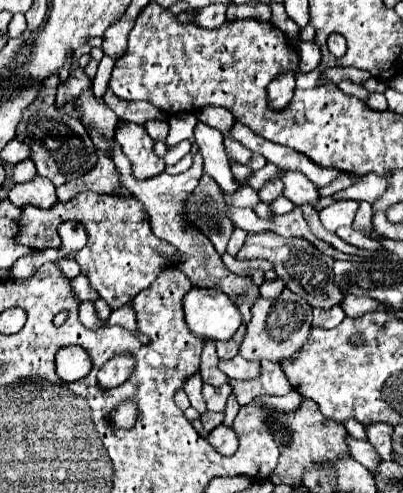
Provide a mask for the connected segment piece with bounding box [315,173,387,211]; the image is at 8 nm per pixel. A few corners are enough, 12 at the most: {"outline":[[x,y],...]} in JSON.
{"outline":[[369,173],[329,197],[320,197],[320,211],[339,199],[373,203],[385,193],[385,179]]}

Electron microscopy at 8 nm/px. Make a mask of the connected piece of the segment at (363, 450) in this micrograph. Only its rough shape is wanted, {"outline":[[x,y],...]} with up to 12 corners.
{"outline":[[347,437],[349,455],[365,467],[375,467],[379,455],[367,441]]}

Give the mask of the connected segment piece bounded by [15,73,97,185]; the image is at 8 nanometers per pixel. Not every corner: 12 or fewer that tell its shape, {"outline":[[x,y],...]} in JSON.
{"outline":[[59,77],[39,87],[15,137],[55,185],[97,163],[83,125],[55,109]]}

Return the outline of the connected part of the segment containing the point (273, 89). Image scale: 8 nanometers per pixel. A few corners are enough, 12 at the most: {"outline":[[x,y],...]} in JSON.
{"outline":[[291,71],[267,85],[267,105],[283,111],[293,97]]}

